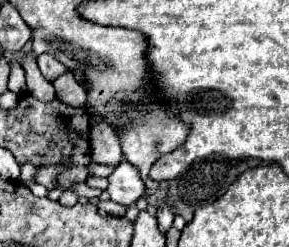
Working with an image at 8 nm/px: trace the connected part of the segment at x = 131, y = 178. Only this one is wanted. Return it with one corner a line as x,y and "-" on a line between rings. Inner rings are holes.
121,162
115,168
115,172
109,176
107,192
113,202
131,206
145,194
145,184
143,184
137,168
133,168
129,162

